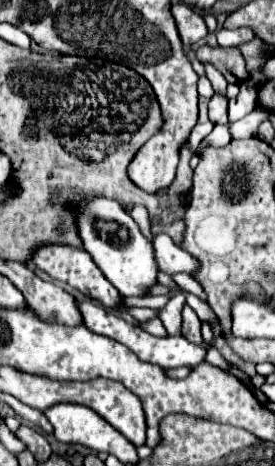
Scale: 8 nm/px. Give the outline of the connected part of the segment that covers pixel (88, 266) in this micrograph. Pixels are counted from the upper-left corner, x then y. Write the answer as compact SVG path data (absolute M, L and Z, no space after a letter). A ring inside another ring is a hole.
M46 243L46 247L38 247L38 251L34 251L34 255L30 257L30 261L42 269L44 273L48 273L52 279L58 279L62 283L72 285L74 289L82 291L86 297L100 301L102 305L108 307L120 307L122 295L116 291L116 287L104 279L102 271L96 267L96 263L92 261L92 257L84 251L84 249L76 249L76 247L66 247L66 245L50 245Z

